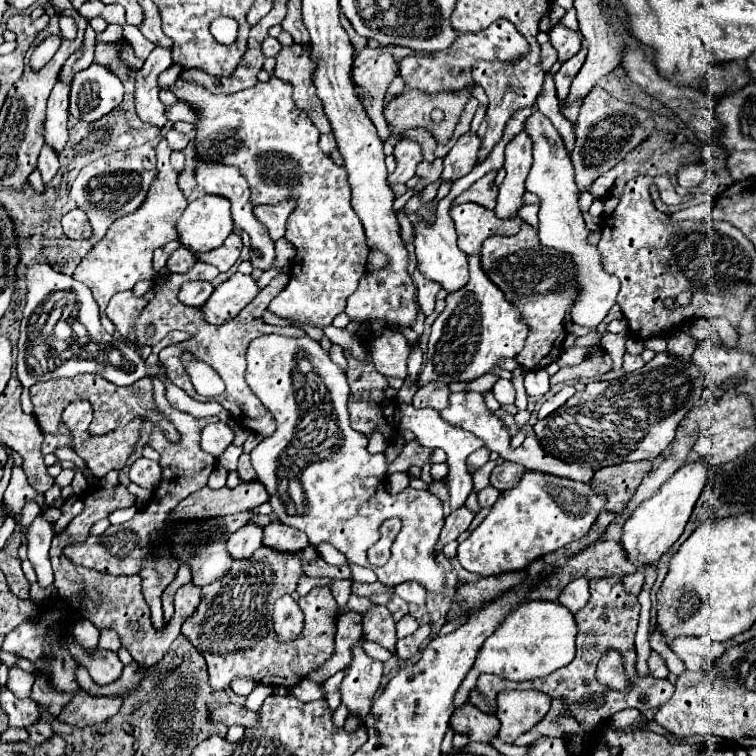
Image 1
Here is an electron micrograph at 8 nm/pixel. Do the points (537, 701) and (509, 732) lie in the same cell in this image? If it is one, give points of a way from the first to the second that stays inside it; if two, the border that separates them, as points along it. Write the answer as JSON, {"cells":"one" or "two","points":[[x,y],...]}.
{"cells":"one","points":[[514,710]]}

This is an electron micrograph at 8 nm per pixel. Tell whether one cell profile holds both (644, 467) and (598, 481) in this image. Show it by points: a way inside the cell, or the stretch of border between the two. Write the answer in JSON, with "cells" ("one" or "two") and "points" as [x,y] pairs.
{"cells":"one","points":[[621,473]]}

